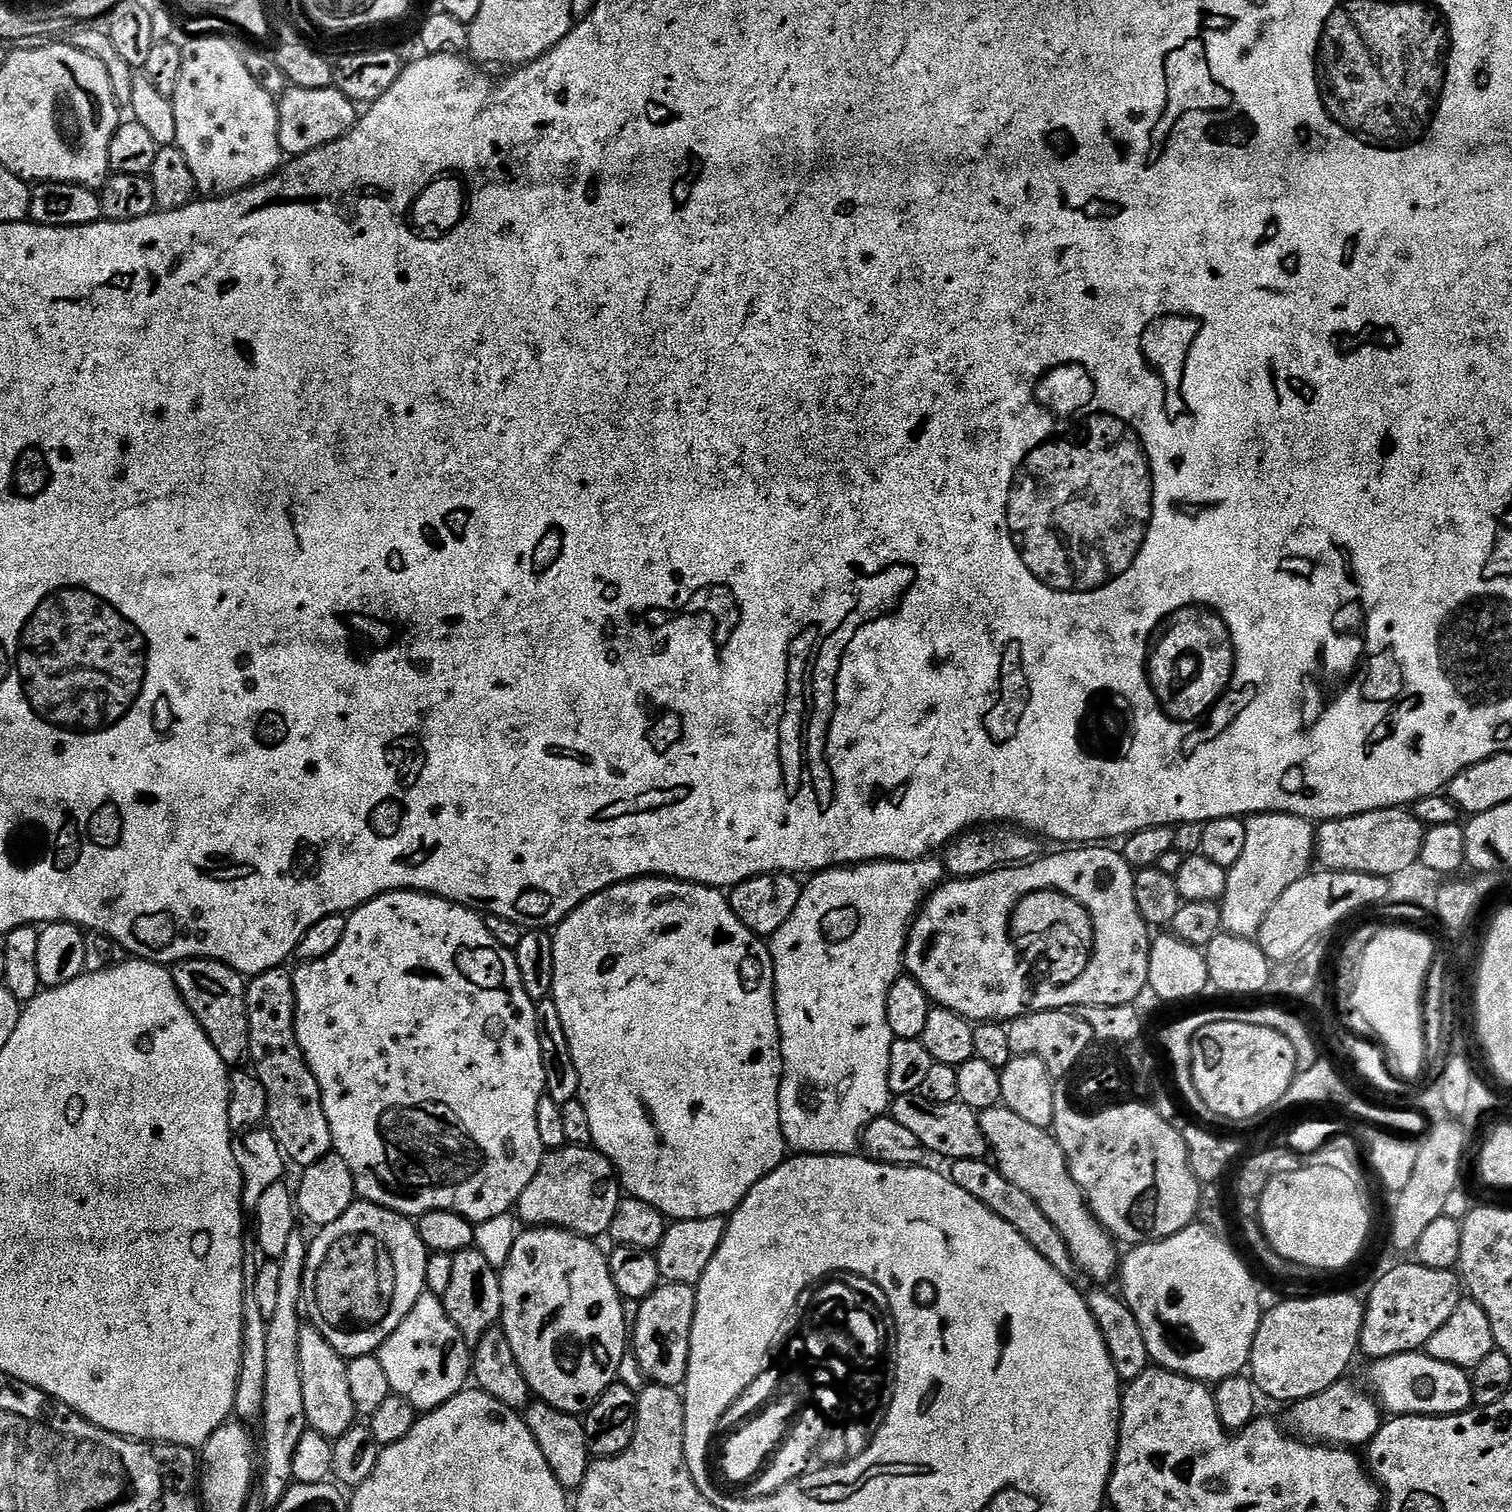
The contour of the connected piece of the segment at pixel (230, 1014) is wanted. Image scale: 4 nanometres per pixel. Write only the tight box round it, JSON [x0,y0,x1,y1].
[171,960,248,1061]

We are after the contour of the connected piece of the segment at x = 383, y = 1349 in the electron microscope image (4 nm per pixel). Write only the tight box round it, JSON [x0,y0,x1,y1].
[378,1294,473,1413]

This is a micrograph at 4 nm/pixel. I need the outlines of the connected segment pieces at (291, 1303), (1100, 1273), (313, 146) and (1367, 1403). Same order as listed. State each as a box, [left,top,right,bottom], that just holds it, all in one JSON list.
[[258,1234,309,1506],[979,1106,1117,1280],[276,86,358,158],[1286,1382,1382,1450]]

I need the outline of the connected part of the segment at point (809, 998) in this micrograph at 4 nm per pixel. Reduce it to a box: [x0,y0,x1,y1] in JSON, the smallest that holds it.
[770,858,945,1156]

